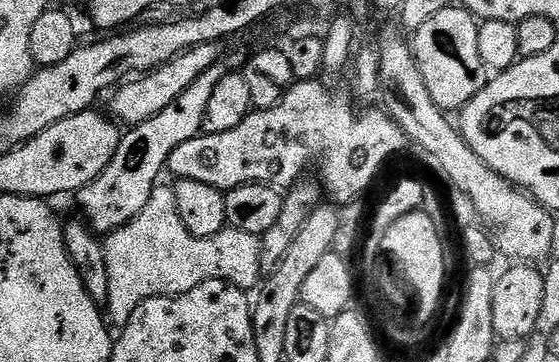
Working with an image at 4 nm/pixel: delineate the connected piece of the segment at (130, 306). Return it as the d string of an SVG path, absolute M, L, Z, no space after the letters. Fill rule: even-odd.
M160 184L149 196L149 204L133 216L129 224L117 228L106 235L103 242L105 252L105 268L109 268L109 300L105 307L106 317L110 325L121 328L137 312L137 308L150 298L165 298L189 292L189 288L197 288L197 284L205 284L205 280L225 280L237 288L248 292L254 291L264 277L261 268L260 235L225 228L217 232L217 236L198 238L181 224L181 216L177 216L177 196L170 185Z

